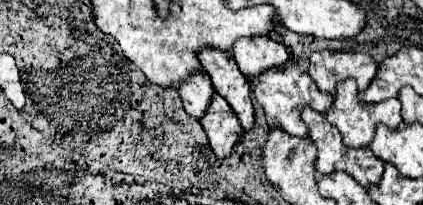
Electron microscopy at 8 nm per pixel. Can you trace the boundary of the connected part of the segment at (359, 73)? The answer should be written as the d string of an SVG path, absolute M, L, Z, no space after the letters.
M315 52L309 58L309 76L319 90L333 94L337 82L353 78L363 94L377 74L375 60L365 52Z

